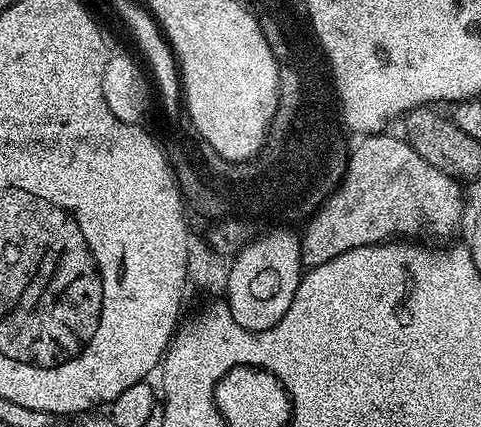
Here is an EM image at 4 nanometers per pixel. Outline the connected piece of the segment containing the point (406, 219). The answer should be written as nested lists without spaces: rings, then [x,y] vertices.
[[[381,132],[361,137],[357,142],[360,143],[347,159],[347,170],[340,185],[307,219],[308,227],[302,233],[300,244],[301,267],[326,264],[326,260],[334,260],[334,256],[342,256],[342,252],[350,252],[356,246],[379,246],[389,240],[427,240],[440,244],[436,242],[455,236],[464,218],[461,183],[428,164],[403,137],[391,138],[388,132]]]

